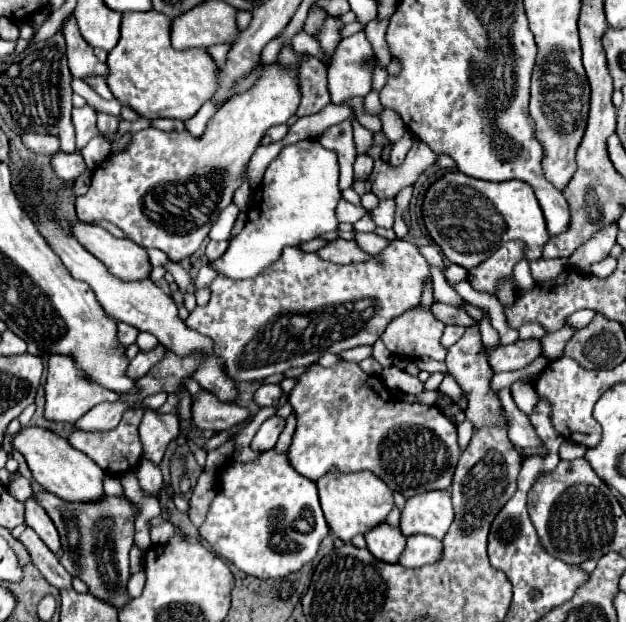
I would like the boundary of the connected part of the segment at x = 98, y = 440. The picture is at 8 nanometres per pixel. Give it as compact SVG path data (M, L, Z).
M128 410L124 414L124 420L114 428L114 430L108 430L108 432L80 432L76 430L68 442L84 452L88 458L92 458L104 472L110 472L110 474L124 474L124 472L130 472L136 468L136 460L140 458L142 454L142 444L140 444L140 436L136 432L138 424L140 424L140 416L142 416L142 410Z

